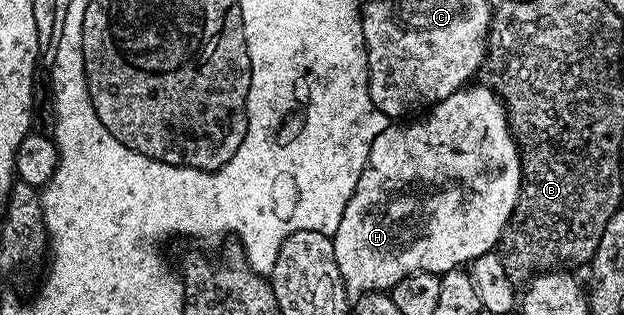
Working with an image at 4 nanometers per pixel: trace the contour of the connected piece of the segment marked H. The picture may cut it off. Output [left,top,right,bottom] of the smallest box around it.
[332,84,522,295]

